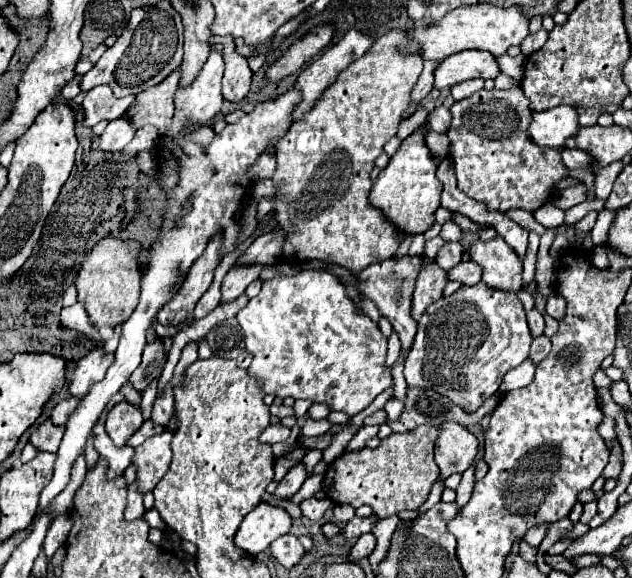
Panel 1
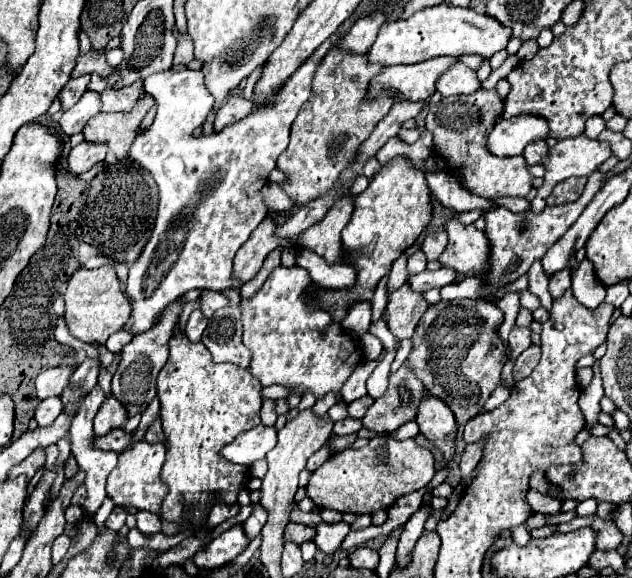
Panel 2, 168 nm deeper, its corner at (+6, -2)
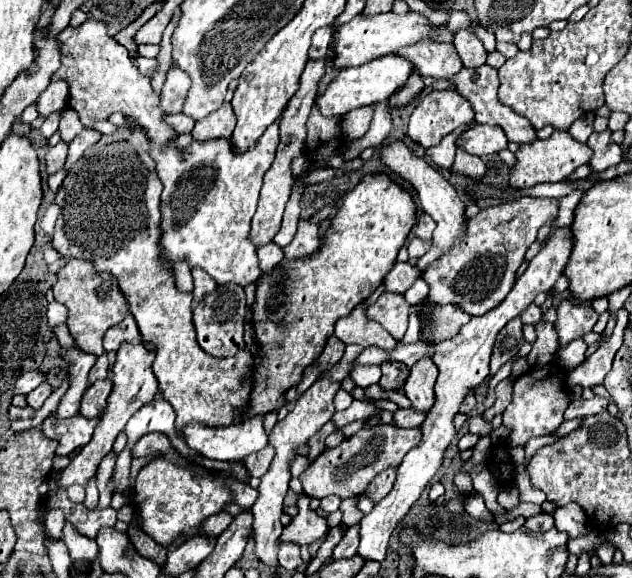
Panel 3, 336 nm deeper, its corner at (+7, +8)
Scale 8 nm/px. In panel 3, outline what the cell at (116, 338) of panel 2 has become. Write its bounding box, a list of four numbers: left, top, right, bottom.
[48,302,66,328]

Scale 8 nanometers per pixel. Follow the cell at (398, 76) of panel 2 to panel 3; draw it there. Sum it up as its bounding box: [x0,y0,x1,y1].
[316,54,414,116]

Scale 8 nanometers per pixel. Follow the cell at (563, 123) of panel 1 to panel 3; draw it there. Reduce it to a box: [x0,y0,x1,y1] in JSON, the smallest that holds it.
[456,126,508,156]

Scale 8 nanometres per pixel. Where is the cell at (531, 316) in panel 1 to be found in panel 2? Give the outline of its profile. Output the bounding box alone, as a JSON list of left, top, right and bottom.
[509,326,531,360]

